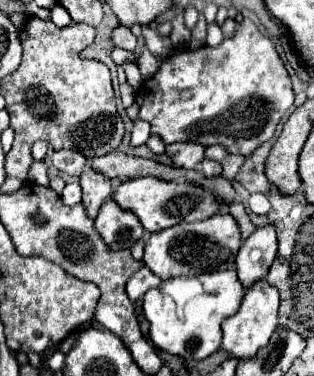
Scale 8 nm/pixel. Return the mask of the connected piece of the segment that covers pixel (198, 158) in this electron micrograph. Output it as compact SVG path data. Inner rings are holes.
M191 141L175 143L175 145L167 145L167 155L171 157L171 161L177 167L195 169L205 159L205 147L203 145L195 145Z

